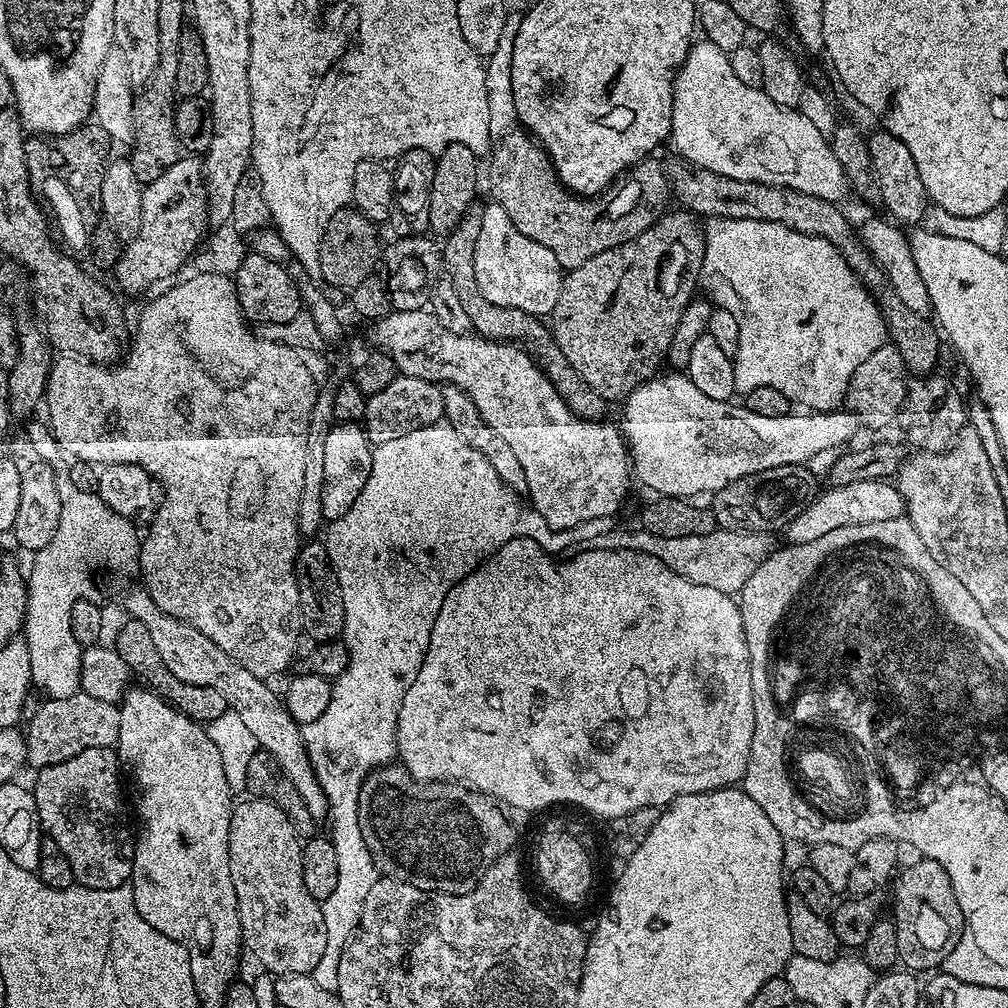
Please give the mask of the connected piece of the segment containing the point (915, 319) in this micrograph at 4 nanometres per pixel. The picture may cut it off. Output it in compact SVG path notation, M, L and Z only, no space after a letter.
M676 158L672 165L669 163L666 171L668 173L668 182L672 185L672 196L675 199L680 199L684 203L681 205L687 211L695 212L697 217L715 218L718 220L761 220L762 222L774 222L807 236L817 236L823 240L829 240L840 251L845 262L859 276L861 284L871 291L876 303L879 304L880 313L884 319L884 330L887 339L896 347L898 354L902 354L902 362L908 367L909 373L913 377L919 378L921 376L931 376L937 371L936 363L940 360L940 340L942 344L942 336L938 331L937 325L927 315L918 314L914 310L910 310L910 306L906 306L906 302L902 302L902 298L898 298L896 291L888 285L887 274L881 270L879 264L876 263L876 259L868 252L868 249L862 246L861 241L854 235L854 228L848 225L847 218L836 209L839 207L833 201L814 198L814 194L802 194L798 190L779 188L778 186L770 186L762 182L742 182L738 178L719 176L705 168L698 168L695 164L690 164L683 158Z

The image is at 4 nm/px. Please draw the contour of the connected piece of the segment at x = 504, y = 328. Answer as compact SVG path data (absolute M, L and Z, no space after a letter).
M473 206L468 209L468 215L454 226L454 230L443 237L442 243L442 272L448 283L454 286L458 293L458 299L462 301L462 306L466 314L470 314L472 332L477 336L484 336L487 340L498 340L501 342L511 342L519 344L524 351L540 365L545 374L550 378L550 382L557 388L565 402L571 406L573 412L581 418L596 418L601 415L601 398L598 393L592 391L587 384L581 380L580 376L566 362L566 354L558 350L556 339L552 337L549 325L539 316L526 314L526 310L514 310L506 306L494 306L482 298L482 290L478 290L478 278L474 278L474 250L476 249L476 239L478 230L482 230L481 209Z

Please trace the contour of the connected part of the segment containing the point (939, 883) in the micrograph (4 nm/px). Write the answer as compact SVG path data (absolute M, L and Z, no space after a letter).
M920 858L917 861L917 864L910 865L905 872L903 869L891 885L893 888L890 918L896 924L898 950L900 951L899 963L905 969L920 974L923 973L923 968L939 969L943 965L946 954L950 954L950 950L954 950L954 946L960 940L961 932L964 931L964 916L960 913L958 898L954 894L954 886L944 867L937 860Z

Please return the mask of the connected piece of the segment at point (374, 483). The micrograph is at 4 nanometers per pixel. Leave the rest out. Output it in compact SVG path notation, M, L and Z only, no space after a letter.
M441 422L430 426L422 426L418 430L410 430L410 434L406 434L402 438L394 438L394 442L382 442L375 445L372 450L370 478L366 478L366 486L362 486L362 494L358 494L358 502L354 502L354 506L350 506L350 510L346 510L346 514L342 518L331 521L327 525L328 537L326 537L326 543L330 554L330 566L334 566L334 574L338 578L338 586L342 590L342 610L344 611L342 642L348 647L348 665L346 670L342 670L340 677L332 681L330 706L326 706L326 714L322 714L322 718L310 722L308 724L310 730L302 730L303 732L312 732L312 736L314 736L314 744L312 744L311 750L310 742L304 742L304 745L308 751L309 758L312 760L312 768L316 771L318 782L328 799L328 816L330 821L332 820L330 839L334 850L338 850L338 886L334 886L334 891L330 893L330 898L326 898L320 905L322 922L326 922L326 950L322 954L322 958L318 958L318 966L314 966L314 970L310 973L314 978L314 982L318 982L318 986L322 986L322 990L335 992L338 986L340 956L348 941L356 933L357 926L360 925L362 906L366 906L366 894L370 894L370 886L374 886L374 882L378 879L378 869L370 850L366 846L366 838L362 834L362 826L358 818L358 798L362 790L362 782L376 768L383 768L384 765L393 763L397 759L396 723L398 722L402 700L406 698L406 690L410 690L414 678L418 678L418 670L422 666L424 655L430 646L430 634L434 630L434 618L438 618L446 594L462 578L470 575L479 564L484 563L487 557L498 551L499 544L503 544L508 537L517 533L528 533L531 539L538 538L538 540L542 540L542 532L544 532L544 527L546 527L547 523L531 507L525 504L524 508L523 502L520 501L520 496L521 493L517 489L512 488L506 482L502 482L502 478L498 478L498 470L494 470L494 466L490 466L487 458L483 457L477 450L474 450L458 434L458 431L454 430L453 426Z

